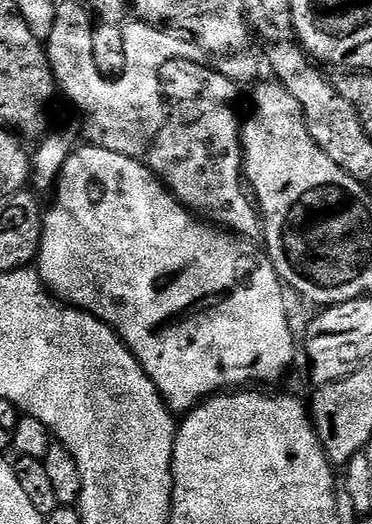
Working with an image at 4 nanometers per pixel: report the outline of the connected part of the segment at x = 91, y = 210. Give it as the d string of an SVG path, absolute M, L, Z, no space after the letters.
M91 145L77 146L66 165L60 171L59 180L54 188L56 200L52 208L47 208L44 216L44 232L40 242L38 270L45 287L57 300L79 310L87 311L95 319L101 319L120 335L121 341L131 349L142 369L154 381L158 393L169 408L176 413L187 413L204 402L205 399L231 392L233 389L248 389L253 385L268 385L280 379L288 371L288 366L296 359L298 351L298 335L292 332L292 323L288 320L288 303L284 300L285 284L276 272L275 262L264 251L259 251L252 244L253 240L241 237L227 229L209 225L201 221L193 212L184 207L176 196L160 182L160 178L152 172L147 162L139 158L116 153L110 149L102 149Z

